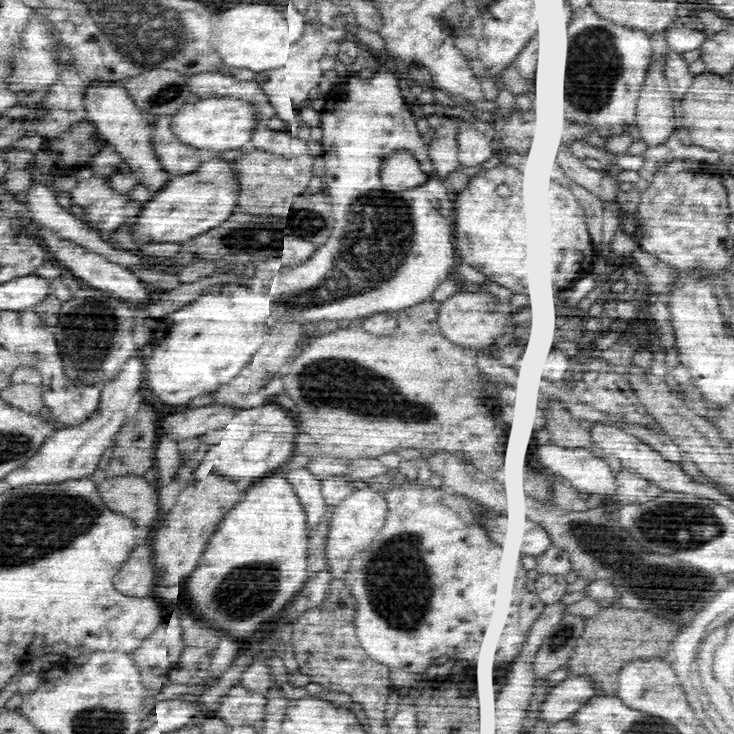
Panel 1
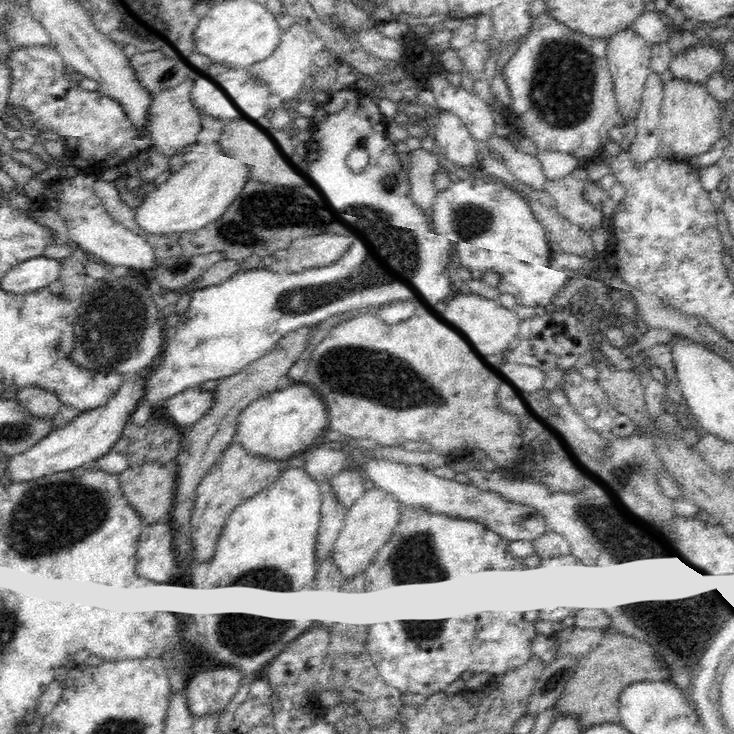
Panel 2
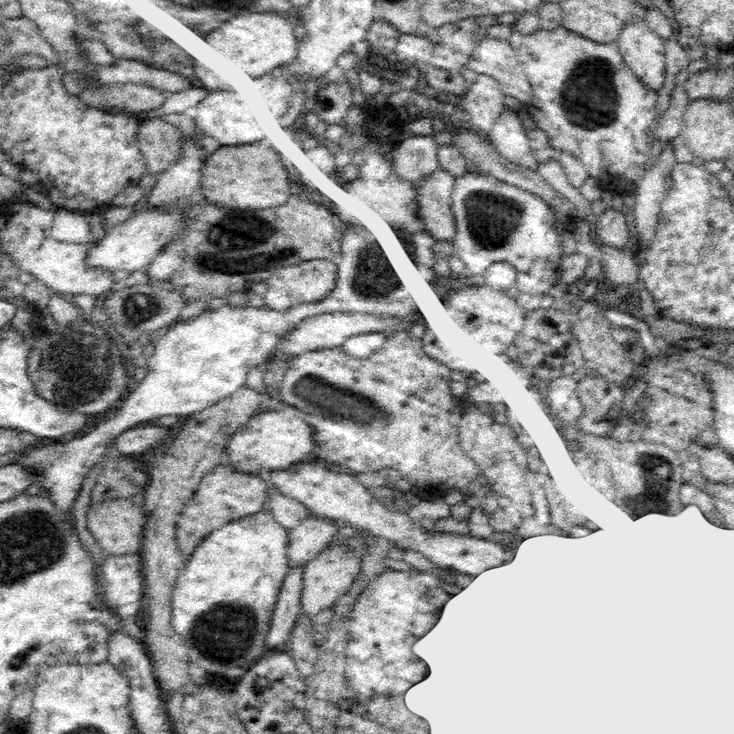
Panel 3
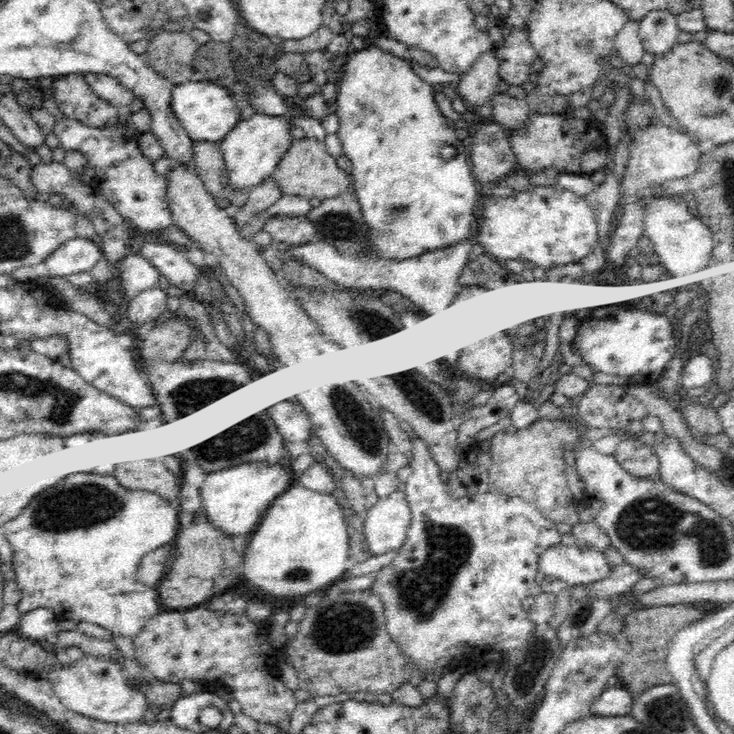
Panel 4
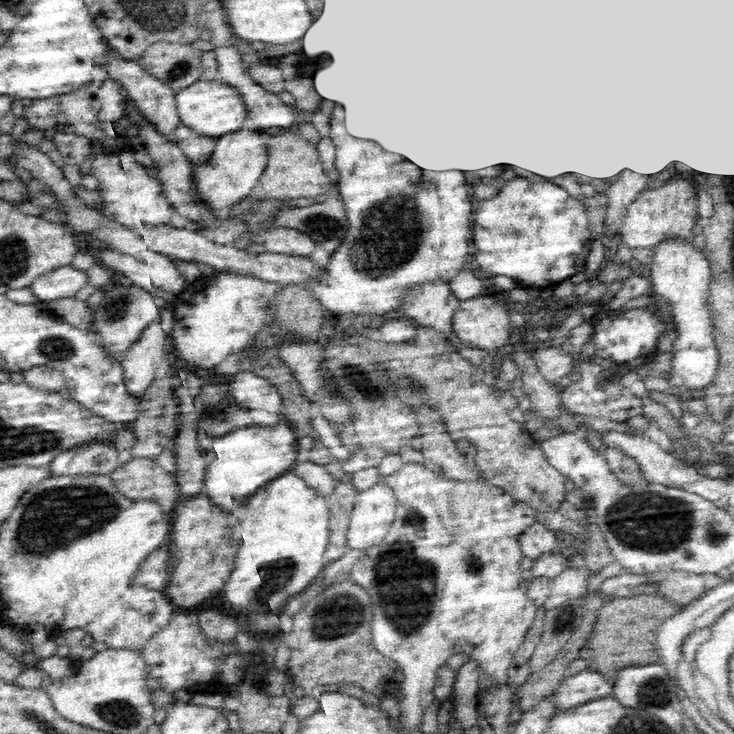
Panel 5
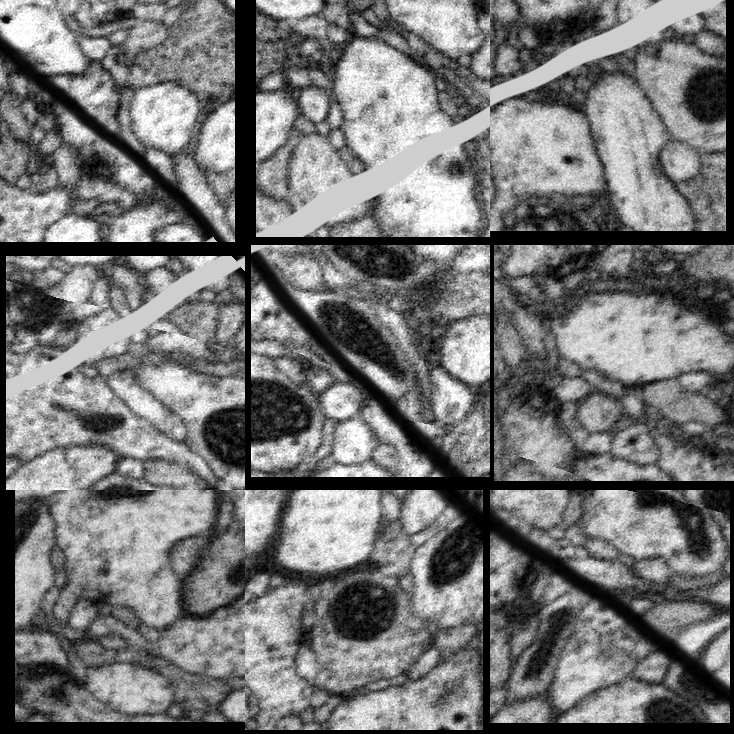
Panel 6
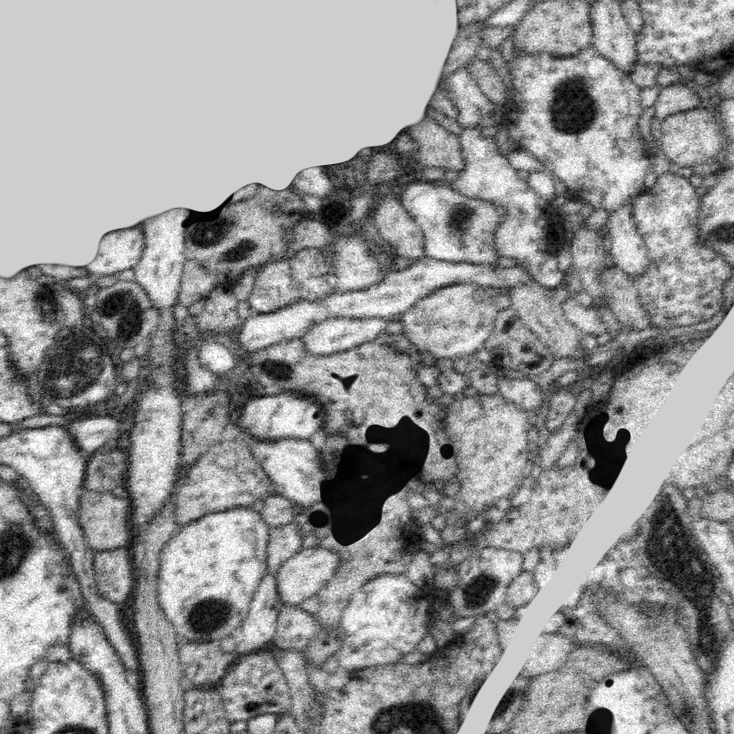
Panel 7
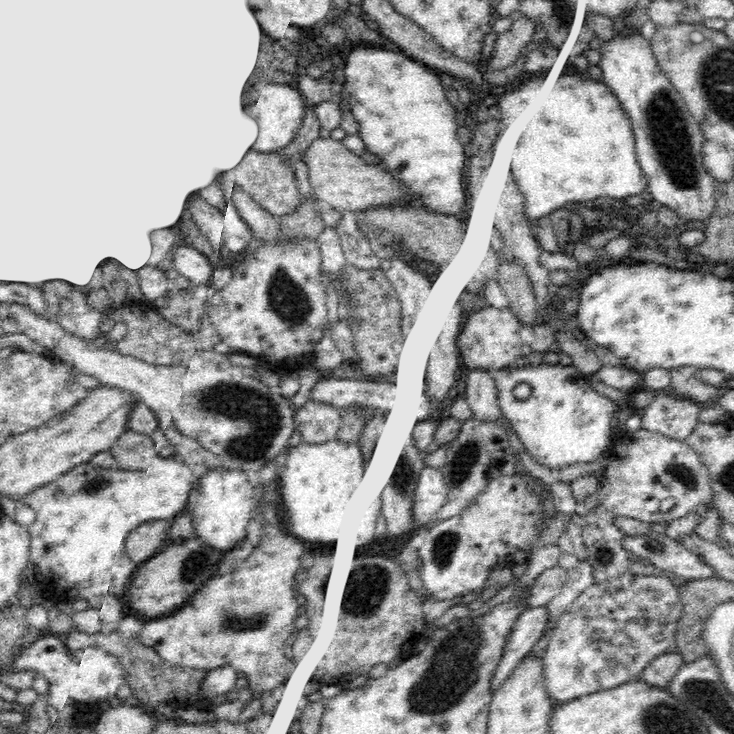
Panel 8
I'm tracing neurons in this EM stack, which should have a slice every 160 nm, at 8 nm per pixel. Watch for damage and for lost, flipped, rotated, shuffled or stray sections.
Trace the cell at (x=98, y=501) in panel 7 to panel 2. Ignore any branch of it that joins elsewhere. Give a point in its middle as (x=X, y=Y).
(x=152, y=489)

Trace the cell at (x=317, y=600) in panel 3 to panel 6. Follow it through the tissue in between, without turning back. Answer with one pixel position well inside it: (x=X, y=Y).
(x=424, y=502)

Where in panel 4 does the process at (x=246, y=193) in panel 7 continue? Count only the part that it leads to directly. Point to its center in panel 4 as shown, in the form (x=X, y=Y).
(x=306, y=170)

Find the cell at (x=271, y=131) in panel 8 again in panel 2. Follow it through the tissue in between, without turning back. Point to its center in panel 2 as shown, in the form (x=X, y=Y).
(x=201, y=192)

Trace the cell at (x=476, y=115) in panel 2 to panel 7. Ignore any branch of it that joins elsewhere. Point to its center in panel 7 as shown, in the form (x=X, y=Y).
(x=526, y=234)

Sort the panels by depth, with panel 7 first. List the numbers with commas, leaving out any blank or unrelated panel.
7, 3, 2, 1, 5, 4, 6, 8

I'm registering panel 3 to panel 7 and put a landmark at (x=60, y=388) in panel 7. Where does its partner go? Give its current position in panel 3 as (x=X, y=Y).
(x=58, y=407)

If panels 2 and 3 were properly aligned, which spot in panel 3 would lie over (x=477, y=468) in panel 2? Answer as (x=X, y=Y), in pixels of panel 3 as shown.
(x=453, y=499)

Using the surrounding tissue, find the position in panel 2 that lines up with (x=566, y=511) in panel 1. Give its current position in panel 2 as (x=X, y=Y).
(x=575, y=494)

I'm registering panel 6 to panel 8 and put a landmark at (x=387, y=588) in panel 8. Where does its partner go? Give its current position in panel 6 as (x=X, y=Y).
(x=396, y=595)

